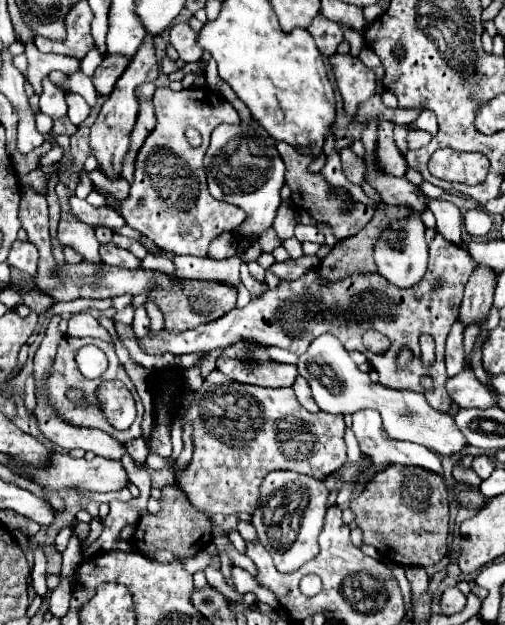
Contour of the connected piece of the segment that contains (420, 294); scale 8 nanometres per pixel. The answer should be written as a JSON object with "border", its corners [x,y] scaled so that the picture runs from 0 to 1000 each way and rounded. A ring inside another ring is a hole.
{"border":[[[873,374],[857,381],[850,390],[850,429],[838,448],[806,464],[774,458],[750,438],[703,438],[683,448],[671,448],[655,458],[640,454],[632,445],[632,432],[612,432],[592,448],[564,451],[556,448],[545,464],[521,467],[513,477],[501,477],[485,493],[461,493],[434,512],[418,518],[390,522],[382,528],[343,534],[343,531],[295,531],[287,541],[275,541],[275,554],[291,566],[327,566],[339,563],[347,570],[374,563],[418,563],[426,557],[450,557],[465,547],[497,547],[513,554],[552,554],[584,566],[600,566],[608,554],[636,534],[651,531],[675,544],[687,560],[711,560],[727,570],[739,592],[750,595],[750,611],[766,621],[786,624],[818,624],[846,630],[846,643],[861,656],[889,656],[893,640],[881,624],[885,598],[881,598],[881,544],[893,522],[905,515],[909,486],[917,477],[917,461],[945,429],[945,419],[913,397],[885,387]],[[861,445],[873,445],[873,458],[857,461]],[[723,528],[747,528],[762,534],[778,557],[766,566],[735,566],[723,560],[715,538]],[[853,534],[865,550],[865,576],[857,586],[838,586],[830,576],[818,576],[802,589],[782,586],[782,570],[794,557],[810,557],[818,570],[830,570],[830,538]],[[853,602],[857,624],[842,624],[834,618],[834,605]]]}

